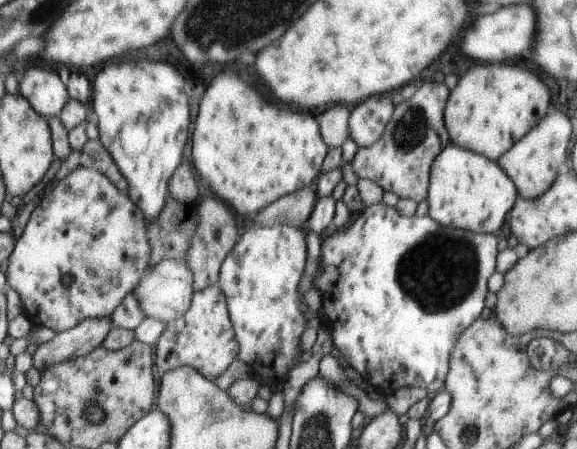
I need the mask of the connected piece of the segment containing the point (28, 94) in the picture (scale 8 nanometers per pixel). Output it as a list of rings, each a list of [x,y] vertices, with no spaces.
[[[47,65],[26,69],[19,87],[19,93],[46,120],[59,116],[64,104],[69,101],[67,87],[60,80],[57,70]]]

